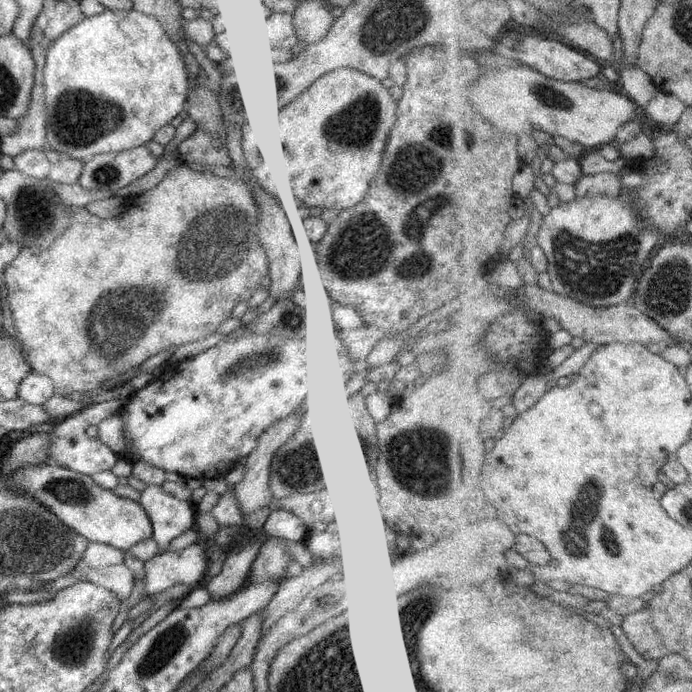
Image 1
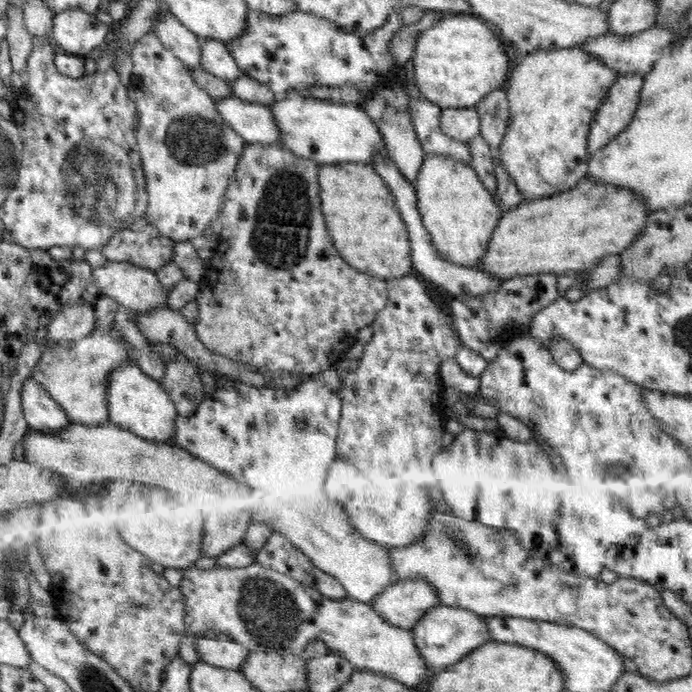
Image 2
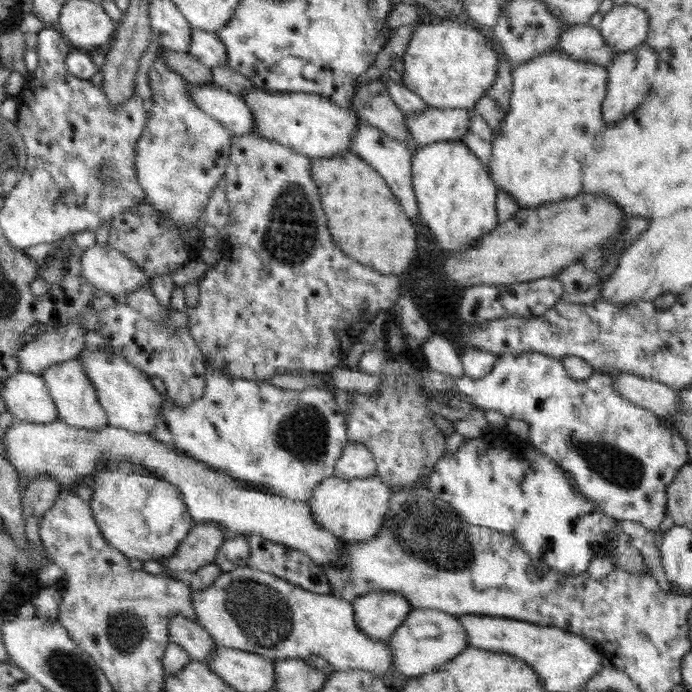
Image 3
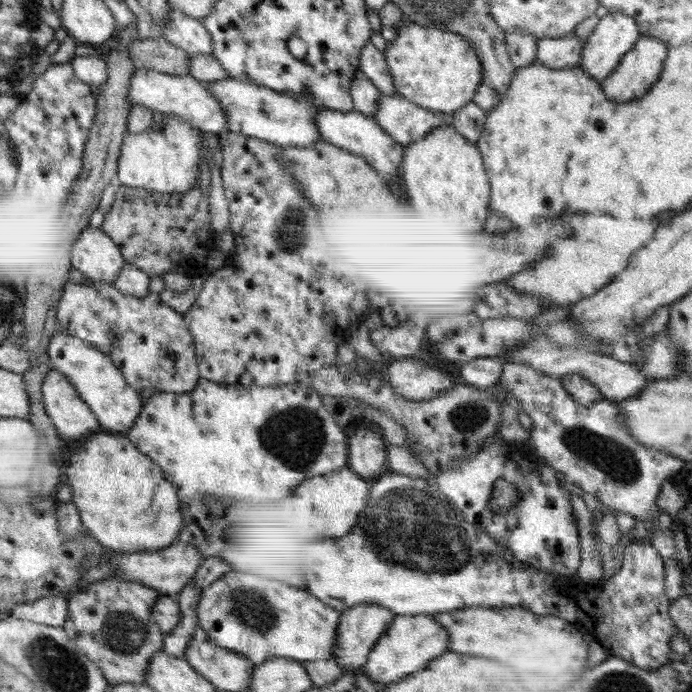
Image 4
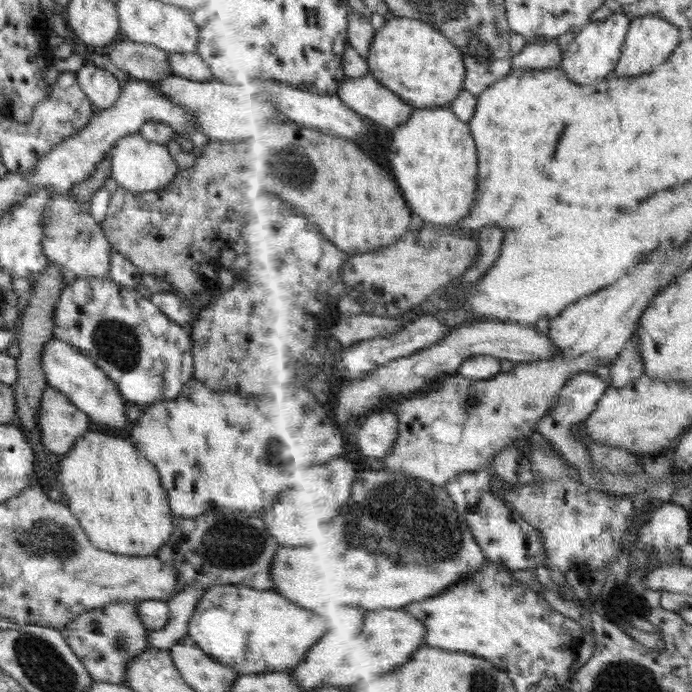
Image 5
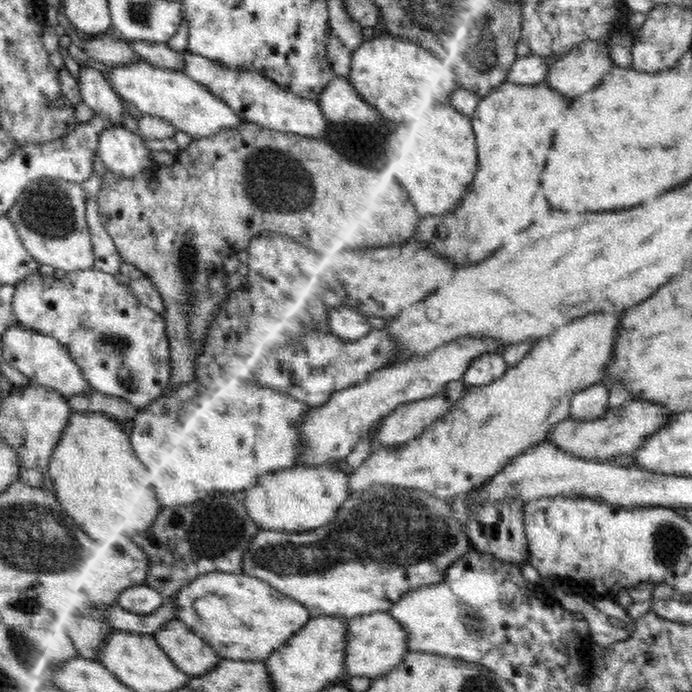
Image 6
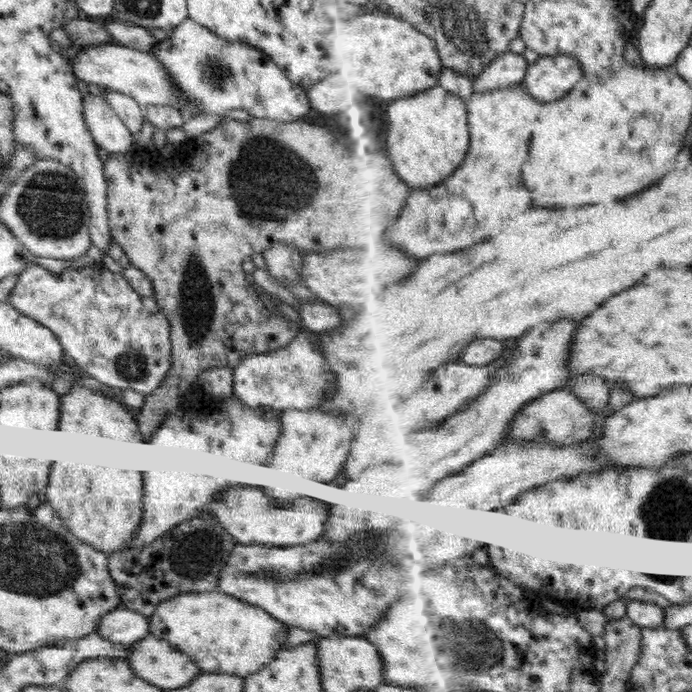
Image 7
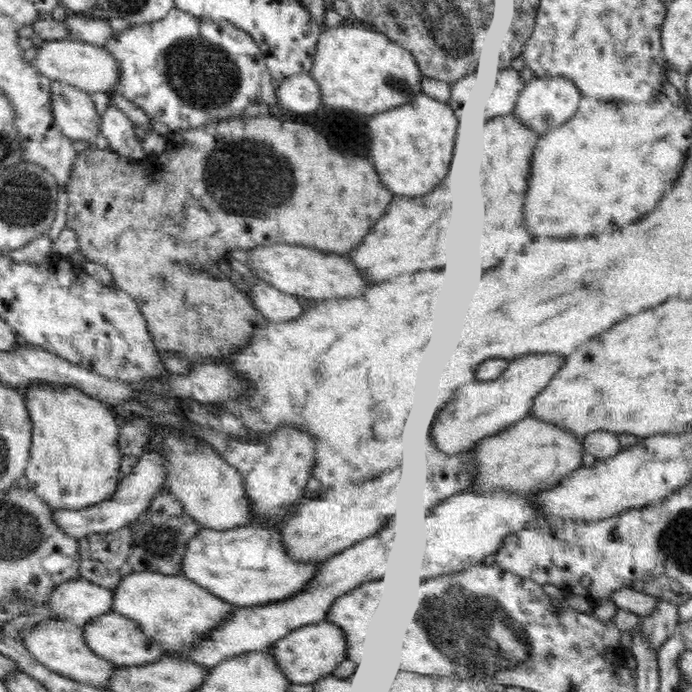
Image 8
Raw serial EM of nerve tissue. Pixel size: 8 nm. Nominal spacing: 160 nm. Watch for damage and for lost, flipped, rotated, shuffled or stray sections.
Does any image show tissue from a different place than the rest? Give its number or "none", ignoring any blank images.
1

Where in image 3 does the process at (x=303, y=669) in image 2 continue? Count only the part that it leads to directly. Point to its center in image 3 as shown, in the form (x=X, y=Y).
(x=250, y=673)

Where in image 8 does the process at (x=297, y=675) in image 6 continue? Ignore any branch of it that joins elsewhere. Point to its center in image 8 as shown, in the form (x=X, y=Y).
(x=250, y=689)

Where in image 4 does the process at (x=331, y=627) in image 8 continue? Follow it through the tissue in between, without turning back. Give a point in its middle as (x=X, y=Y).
(x=413, y=642)

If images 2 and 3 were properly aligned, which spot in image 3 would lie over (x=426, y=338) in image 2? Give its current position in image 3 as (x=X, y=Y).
(x=433, y=337)

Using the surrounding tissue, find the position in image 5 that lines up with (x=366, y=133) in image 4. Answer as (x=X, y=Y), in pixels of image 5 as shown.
(x=364, y=125)

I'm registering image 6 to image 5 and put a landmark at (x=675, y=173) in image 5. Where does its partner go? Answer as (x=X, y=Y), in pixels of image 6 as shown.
(x=681, y=175)

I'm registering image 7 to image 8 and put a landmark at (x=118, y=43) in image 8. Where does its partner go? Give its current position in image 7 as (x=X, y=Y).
(x=131, y=41)

